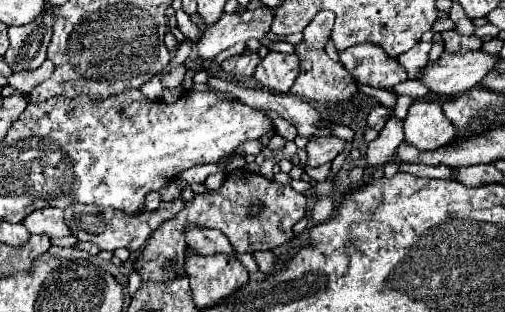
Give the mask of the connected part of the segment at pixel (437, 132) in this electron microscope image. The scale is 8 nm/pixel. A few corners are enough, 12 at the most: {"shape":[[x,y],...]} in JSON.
{"shape":[[415,100],[405,142],[437,150],[457,136],[439,102]]}

